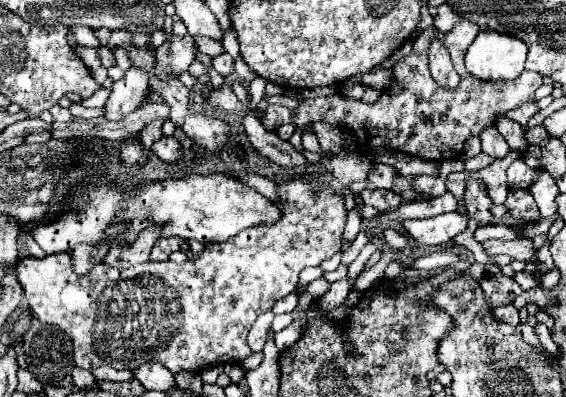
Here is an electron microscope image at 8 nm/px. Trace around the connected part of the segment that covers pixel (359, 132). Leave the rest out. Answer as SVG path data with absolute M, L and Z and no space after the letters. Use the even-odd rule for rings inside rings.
M463 19L463 23L453 27L447 35L441 35L435 31L435 27L429 27L415 39L411 53L393 65L395 81L389 89L383 91L379 101L367 104L361 100L339 99L339 93L335 93L331 97L307 99L299 103L295 111L289 111L287 107L273 109L273 105L269 105L263 117L263 125L267 131L275 131L275 127L287 123L295 127L303 127L307 123L327 121L331 125L347 129L351 139L357 143L355 147L361 155L375 155L379 149L393 149L393 151L401 151L423 159L435 159L435 161L457 159L469 137L475 137L485 127L493 125L495 119L505 111L535 101L535 91L543 83L543 75L533 71L523 71L517 79L499 81L499 83L475 79L465 69L463 55L467 47L473 43L473 39L477 37L477 33L479 27L475 27L475 23L467 19ZM435 35L447 45L454 68L461 75L461 85L455 91L437 87L429 73L427 47Z

